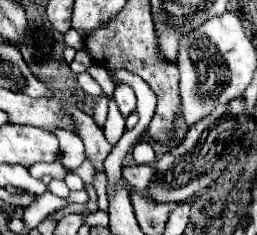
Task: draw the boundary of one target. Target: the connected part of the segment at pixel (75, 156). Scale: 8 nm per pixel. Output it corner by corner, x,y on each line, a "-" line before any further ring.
54,130
54,134
60,140
60,162
66,168
78,168
84,162
84,144
76,134
70,134
66,130

